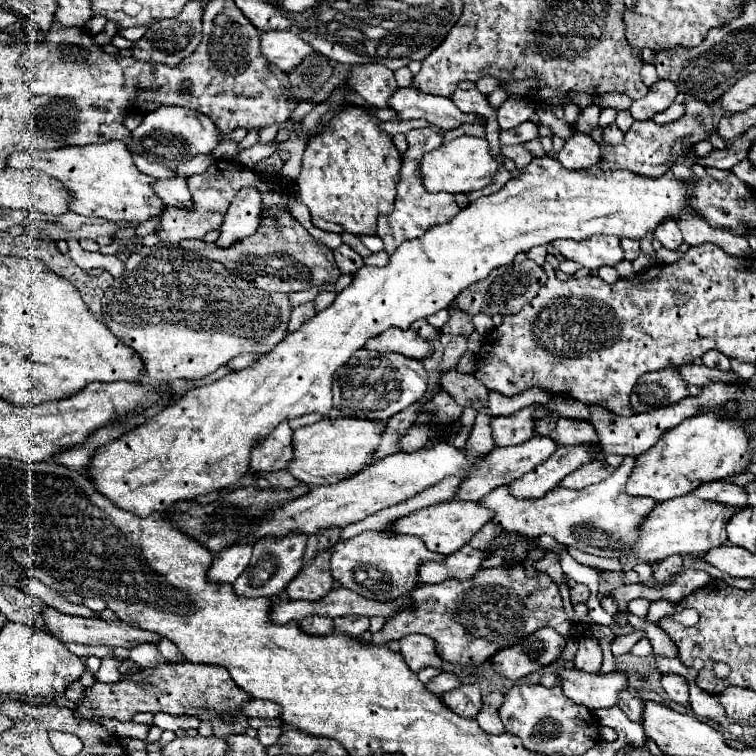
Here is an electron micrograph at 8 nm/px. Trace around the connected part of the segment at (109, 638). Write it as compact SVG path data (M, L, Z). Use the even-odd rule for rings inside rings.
M46 607L46 623L54 637L60 641L72 641L82 645L106 645L106 647L126 647L132 649L140 643L158 643L162 635L144 631L140 627L128 625L124 621L102 621L88 617L62 615L52 607Z

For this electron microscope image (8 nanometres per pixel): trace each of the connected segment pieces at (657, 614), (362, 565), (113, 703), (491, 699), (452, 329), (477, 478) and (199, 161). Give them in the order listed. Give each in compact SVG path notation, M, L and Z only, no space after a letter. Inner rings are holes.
M658 599L650 605L650 613L648 613L646 619L652 621L652 623L658 623L664 615L674 615L676 613L674 607L676 607L676 603L670 603L668 599Z
M364 531L346 543L338 543L332 553L332 577L354 593L372 601L394 601L408 595L420 585L418 567L426 561L442 561L446 555L430 551L422 539L412 535L382 535L378 531Z
M162 663L152 669L138 669L130 675L124 675L122 681L118 681L114 685L96 681L94 687L86 689L84 699L74 709L74 715L84 717L84 719L116 717L116 719L124 719L124 721L130 721L134 717L134 713L138 713L138 711L192 715L192 717L198 717L200 721L210 721L214 735L225 738L230 734L246 733L249 727L248 718L237 711L240 711L242 703L246 703L250 699L252 697L246 691L242 691L232 681L228 671L222 667L204 665L204 663L182 663L182 665ZM225 713L235 716L231 724L222 721Z
M492 691L488 697L484 697L484 705L482 705L482 711L478 713L476 721L486 733L498 735L498 733L504 731L504 725L502 725L500 717L498 717L498 709L500 709L502 701L504 701L502 691Z
M454 303L448 307L448 313L450 313L450 321L440 329L442 333L446 333L446 335L470 335L470 333L474 333L470 315L462 315L458 311L458 307L454 307Z
M534 435L530 441L526 443L518 443L518 445L510 445L510 447L496 447L492 449L484 459L482 463L478 465L478 469L468 475L460 485L458 485L458 491L454 495L454 501L480 501L484 499L492 489L496 487L502 487L502 485L510 485L512 481L516 481L518 477L522 477L524 473L532 471L536 465L544 463L546 457L550 457L554 453L554 443L550 443L550 439L546 437L540 437L540 435Z
M194 155L190 161L180 165L180 177L204 173L211 164L211 155Z

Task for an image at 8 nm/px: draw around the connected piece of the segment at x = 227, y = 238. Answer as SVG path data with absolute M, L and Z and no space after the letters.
M254 187L242 189L236 199L230 203L224 223L220 227L220 237L216 241L218 247L232 247L244 237L252 235L260 223L260 195Z

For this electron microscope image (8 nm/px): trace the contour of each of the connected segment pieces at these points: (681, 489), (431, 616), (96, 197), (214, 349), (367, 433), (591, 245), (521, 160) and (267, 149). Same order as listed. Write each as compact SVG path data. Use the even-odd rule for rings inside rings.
M710 411L700 413L666 431L666 435L662 435L650 451L638 455L624 491L630 497L652 497L662 503L688 495L702 483L742 473L750 455L750 443L744 435L744 427L734 425L734 415L730 415L730 419L718 419L718 415L710 415Z
M518 563L514 575L502 575L498 567L492 567L482 571L478 579L466 583L456 583L452 579L438 585L422 585L410 593L410 603L394 613L378 633L366 631L360 635L360 641L368 645L386 645L406 635L420 633L434 639L440 659L458 665L476 665L492 659L496 651L514 645L516 633L534 633L546 625L564 633L568 639L572 623L564 615L560 591L546 573L528 579L524 567Z
M102 143L90 147L66 147L62 151L22 151L8 159L12 169L38 169L74 191L70 211L84 217L98 217L112 223L144 223L164 213L164 203L152 189L154 177L138 171L132 153L124 143Z
M158 243L134 251L124 271L114 279L102 297L102 321L126 345L144 359L144 373L160 383L174 379L200 379L226 365L240 353L264 355L286 335L292 305L286 293L270 293L230 273L222 263L206 259L180 245Z
M339 416L334 421L324 417L314 425L304 425L294 431L294 463L290 463L288 471L310 487L338 483L368 467L368 457L378 451L384 429L378 422L349 416Z
M594 235L594 239L588 239L588 241L562 239L562 241L554 241L552 245L562 251L564 259L576 261L590 271L594 271L602 265L614 267L620 261L624 261L624 251L620 247L620 239L614 239L612 235Z
M502 145L502 155L512 159L516 163L516 169L524 169L532 161L532 155L524 149L524 145Z
M256 143L256 145L252 145L250 149L244 149L244 151L240 151L240 153L238 153L238 161L240 161L242 165L246 165L246 167L252 167L252 165L260 163L262 159L270 157L274 151L276 151L274 143L268 143L268 145Z

